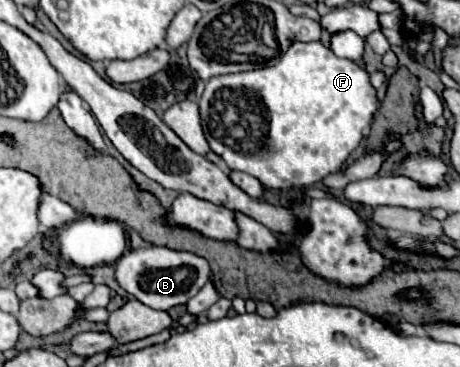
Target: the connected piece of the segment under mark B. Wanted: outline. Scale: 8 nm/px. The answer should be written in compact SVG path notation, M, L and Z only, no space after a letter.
M151 246L127 250L115 262L115 276L121 288L125 288L125 292L135 296L139 302L155 310L169 310L177 304L187 304L187 300L203 288L203 284L209 280L209 264L203 256L193 252L177 252L171 248Z

